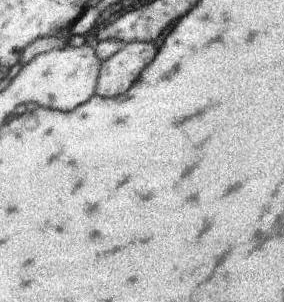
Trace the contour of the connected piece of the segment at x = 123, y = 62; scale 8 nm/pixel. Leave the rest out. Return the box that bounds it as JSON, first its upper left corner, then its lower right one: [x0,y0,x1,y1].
[95,42,158,97]

